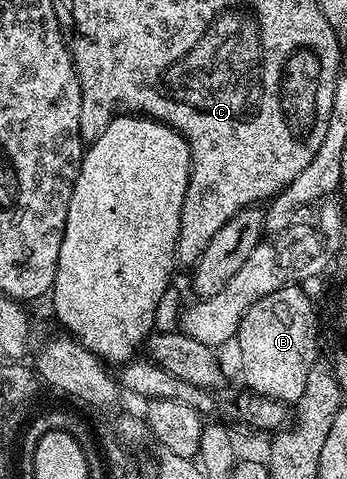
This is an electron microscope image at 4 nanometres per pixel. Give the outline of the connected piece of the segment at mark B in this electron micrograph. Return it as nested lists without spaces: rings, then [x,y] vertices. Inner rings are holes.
[[[301,286],[285,287],[260,298],[247,310],[235,337],[237,356],[241,359],[241,376],[245,379],[244,387],[258,396],[279,400],[286,406],[296,405],[303,396],[307,374],[310,373],[312,364],[319,359],[317,312],[303,289],[305,288]]]

